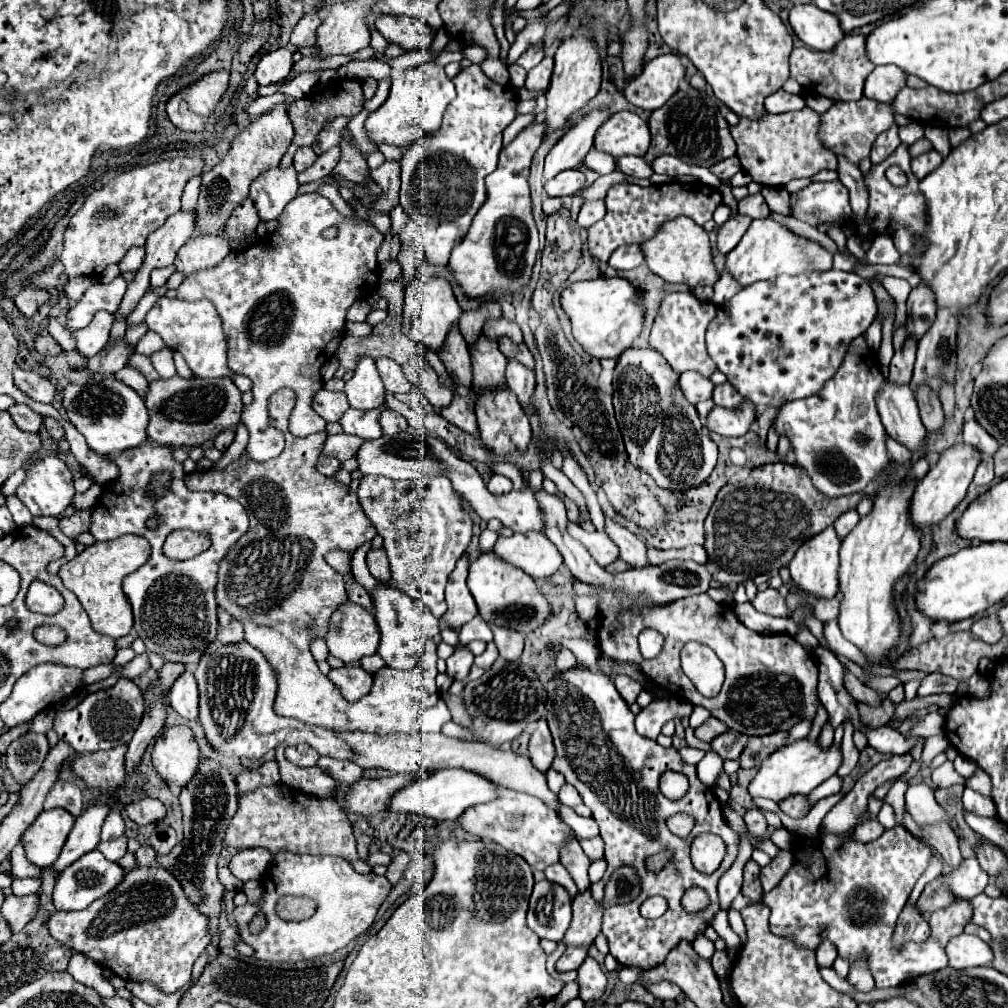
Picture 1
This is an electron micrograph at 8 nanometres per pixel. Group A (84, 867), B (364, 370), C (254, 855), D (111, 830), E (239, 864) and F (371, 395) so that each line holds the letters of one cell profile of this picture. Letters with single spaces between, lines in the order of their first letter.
A
B F
C E
D

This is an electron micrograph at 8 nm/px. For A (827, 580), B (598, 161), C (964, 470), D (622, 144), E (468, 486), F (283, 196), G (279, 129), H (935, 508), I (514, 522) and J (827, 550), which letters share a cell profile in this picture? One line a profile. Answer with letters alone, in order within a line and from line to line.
A J
B
C H
D
E I
F
G

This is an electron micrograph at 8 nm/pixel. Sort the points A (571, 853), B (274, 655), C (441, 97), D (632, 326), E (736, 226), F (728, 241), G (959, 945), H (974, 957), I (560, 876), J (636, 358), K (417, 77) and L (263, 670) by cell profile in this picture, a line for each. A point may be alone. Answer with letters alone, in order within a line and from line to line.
A
B
C K
D
E F
G H
I
J
L

